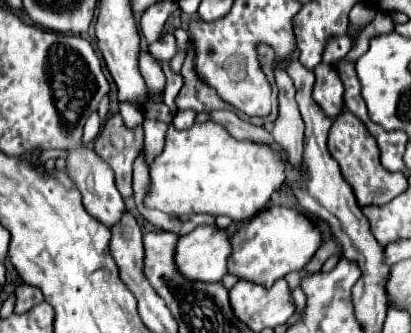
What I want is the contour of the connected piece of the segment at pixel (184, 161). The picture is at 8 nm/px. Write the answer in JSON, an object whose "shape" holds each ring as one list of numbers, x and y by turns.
{"shape":[[202,122,190,130,168,126,164,152,150,166,150,194,146,208,162,210,170,216,190,214,226,214,234,222,246,222,250,216,268,208,272,192,284,188,286,166,280,152,264,142,236,140,222,124]]}

